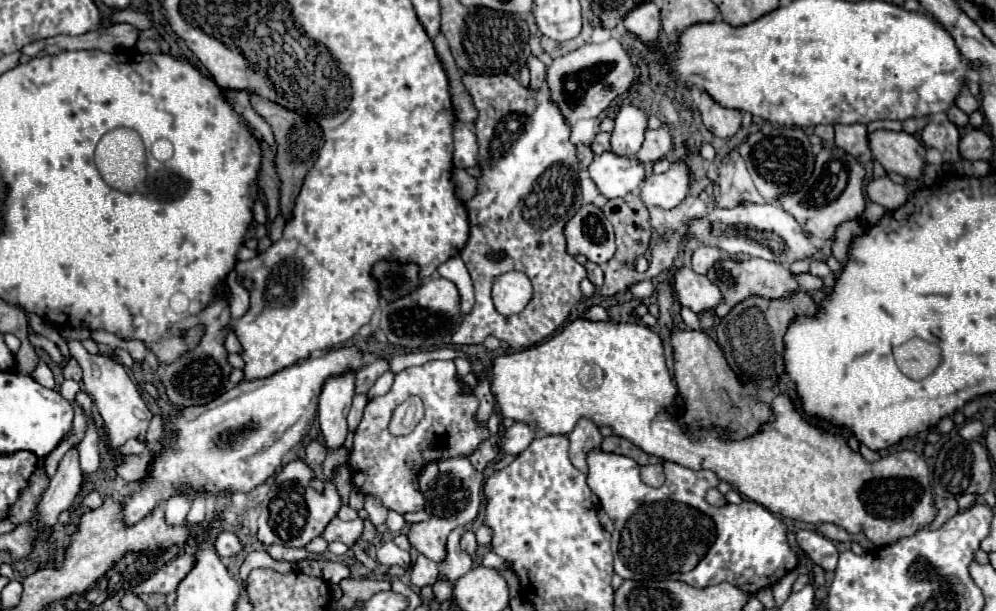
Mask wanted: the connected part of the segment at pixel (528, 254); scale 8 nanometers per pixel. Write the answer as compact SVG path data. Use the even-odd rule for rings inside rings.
M466 74L462 82L480 112L472 128L480 144L478 162L482 168L482 176L478 178L478 194L470 202L466 202L470 218L470 238L464 250L460 252L460 258L468 266L470 278L474 282L476 304L474 310L460 324L460 330L452 336L452 342L482 344L486 336L496 336L498 340L508 342L512 350L520 350L552 336L560 326L566 324L572 308L582 300L580 282L586 278L586 268L566 252L564 240L564 224L582 206L580 180L576 176L580 164L576 160L576 146L570 142L570 126L562 116L558 104L550 100L548 88L524 88L516 78L506 74ZM512 270L524 272L530 278L534 296L520 316L502 316L496 312L492 302L492 284L498 276Z

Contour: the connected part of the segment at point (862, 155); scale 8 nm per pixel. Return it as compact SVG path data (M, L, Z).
M838 124L834 126L834 132L836 132L834 146L840 146L844 152L856 156L862 164L872 162L874 156L868 146L868 130L864 124L852 124L852 126Z

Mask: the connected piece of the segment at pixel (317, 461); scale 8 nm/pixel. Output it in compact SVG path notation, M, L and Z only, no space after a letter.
M316 440L306 448L306 460L312 466L320 466L324 462L324 456L326 456L326 448L322 444L318 444Z

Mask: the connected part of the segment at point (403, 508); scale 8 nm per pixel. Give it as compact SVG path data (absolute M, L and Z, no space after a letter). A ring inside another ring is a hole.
M432 360L422 366L412 366L396 374L396 380L388 394L368 400L364 408L364 418L356 428L354 446L348 458L352 472L352 484L358 492L374 496L382 502L384 508L396 510L400 514L418 512L424 508L426 498L416 490L414 482L422 468L434 460L446 458L466 458L470 456L484 440L490 438L486 424L478 424L476 410L480 402L474 394L466 394L462 380L458 378L456 366L452 360ZM410 396L420 396L424 402L424 418L418 422L412 434L392 436L388 430L392 412Z

